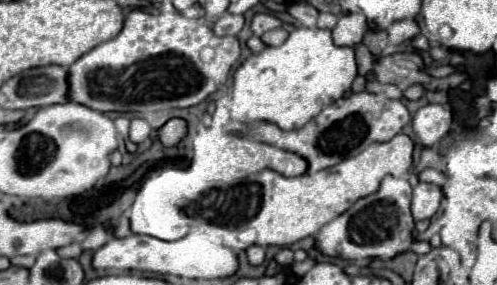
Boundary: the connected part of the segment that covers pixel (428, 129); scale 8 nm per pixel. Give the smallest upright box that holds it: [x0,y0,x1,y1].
[412,104,452,146]

